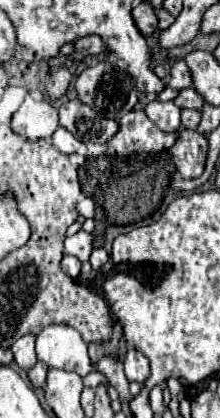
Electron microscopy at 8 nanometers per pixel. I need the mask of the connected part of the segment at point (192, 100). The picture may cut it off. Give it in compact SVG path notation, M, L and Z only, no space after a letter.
M187 87L187 89L181 89L179 95L173 99L173 103L177 103L177 107L181 109L201 109L203 107L203 97L193 89L193 87Z

